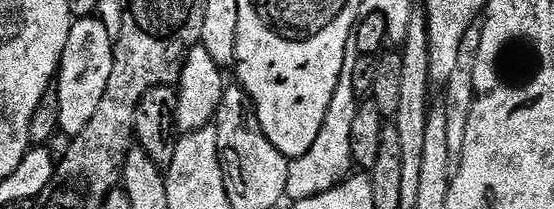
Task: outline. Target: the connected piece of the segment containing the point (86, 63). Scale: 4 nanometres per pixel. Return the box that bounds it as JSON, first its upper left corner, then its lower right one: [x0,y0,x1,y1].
[55,17,114,136]

